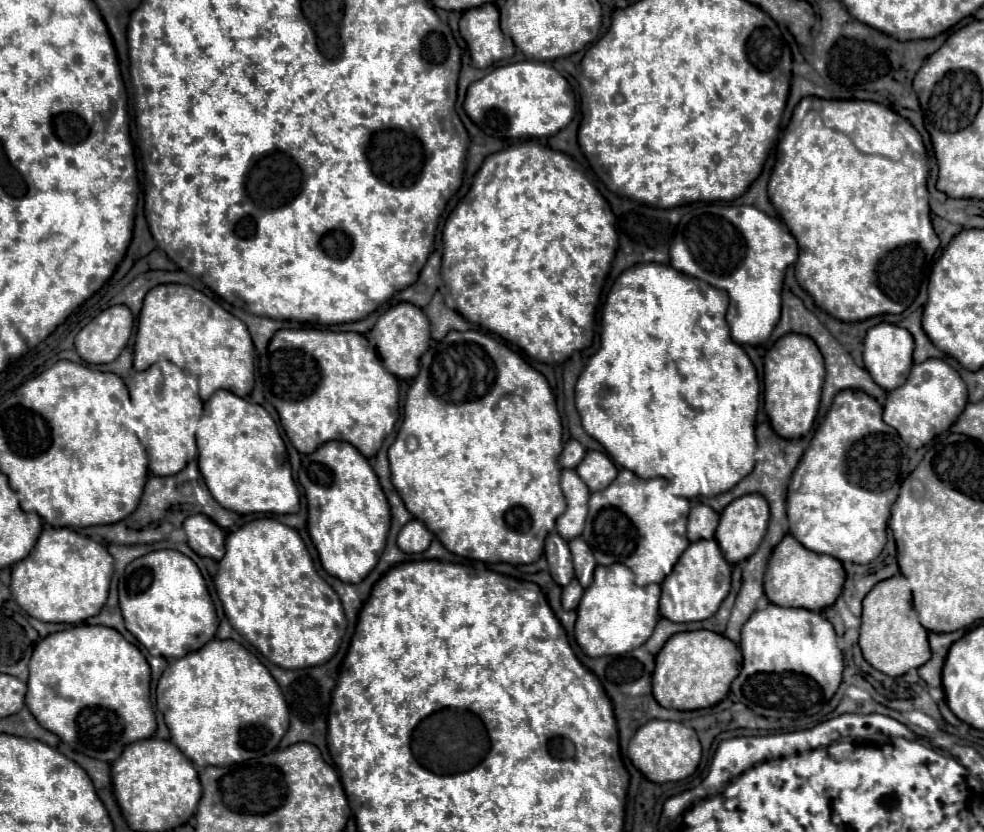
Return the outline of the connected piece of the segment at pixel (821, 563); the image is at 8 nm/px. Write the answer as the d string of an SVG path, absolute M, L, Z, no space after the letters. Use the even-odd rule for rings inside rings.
M785 535L783 541L773 549L769 567L765 573L765 595L771 603L783 607L803 607L809 611L823 611L831 607L841 595L845 571L841 561L829 555L819 555L805 549L793 535Z

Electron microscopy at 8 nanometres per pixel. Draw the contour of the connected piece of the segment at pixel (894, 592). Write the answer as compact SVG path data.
M893 575L877 583L863 599L863 619L859 635L861 651L877 671L891 677L905 675L909 669L921 667L931 657L927 629L917 619L911 599L911 587L905 581L907 579L903 575Z

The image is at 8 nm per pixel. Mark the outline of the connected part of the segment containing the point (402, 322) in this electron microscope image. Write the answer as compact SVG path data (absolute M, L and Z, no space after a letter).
M399 303L377 319L373 331L369 331L369 339L375 339L377 353L389 373L399 379L411 379L419 373L421 355L429 349L429 319L413 303Z

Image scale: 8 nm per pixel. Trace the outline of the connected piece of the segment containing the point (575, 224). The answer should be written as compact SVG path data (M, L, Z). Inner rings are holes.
M523 141L503 151L489 155L481 169L475 175L475 181L467 193L467 197L459 203L459 207L451 213L443 227L441 278L447 289L445 304L461 313L467 321L503 337L507 343L519 347L527 357L533 357L543 363L563 363L571 357L573 351L581 351L593 341L593 317L595 305L599 301L605 277L611 267L611 259L617 249L617 233L615 233L615 215L603 195L595 189L595 185L587 179L587 175L579 169L579 165L565 153L553 151L533 141Z

